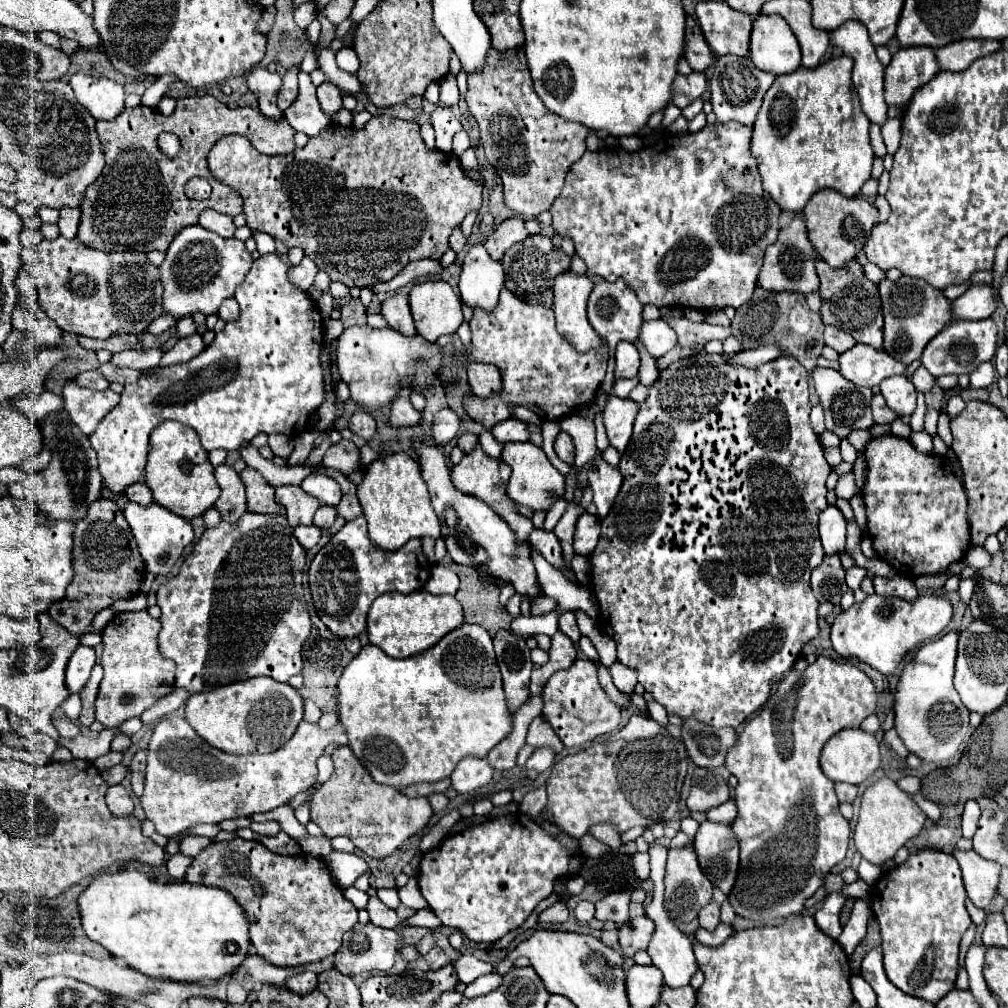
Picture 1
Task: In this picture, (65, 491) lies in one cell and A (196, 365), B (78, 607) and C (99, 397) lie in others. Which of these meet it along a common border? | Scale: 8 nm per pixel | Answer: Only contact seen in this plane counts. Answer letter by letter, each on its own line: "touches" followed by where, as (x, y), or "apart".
A: touches (97, 460)
B: touches (87, 510)
C: touches (75, 424)

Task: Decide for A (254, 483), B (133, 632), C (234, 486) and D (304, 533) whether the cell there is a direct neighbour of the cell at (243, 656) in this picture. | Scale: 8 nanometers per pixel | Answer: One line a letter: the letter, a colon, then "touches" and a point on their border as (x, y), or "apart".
A: touches (265, 513)
B: touches (163, 654)
C: touches (234, 521)
D: touches (298, 541)

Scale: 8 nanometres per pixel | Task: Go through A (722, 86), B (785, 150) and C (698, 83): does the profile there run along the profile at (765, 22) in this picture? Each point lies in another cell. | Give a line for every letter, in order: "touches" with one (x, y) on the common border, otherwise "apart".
A: touches (760, 67)
B: touches (788, 73)
C: apart

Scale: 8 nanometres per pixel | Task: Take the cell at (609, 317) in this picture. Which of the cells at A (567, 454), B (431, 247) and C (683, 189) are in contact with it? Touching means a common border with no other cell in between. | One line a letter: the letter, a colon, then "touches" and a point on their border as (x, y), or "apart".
A: apart
B: apart
C: touches (627, 285)

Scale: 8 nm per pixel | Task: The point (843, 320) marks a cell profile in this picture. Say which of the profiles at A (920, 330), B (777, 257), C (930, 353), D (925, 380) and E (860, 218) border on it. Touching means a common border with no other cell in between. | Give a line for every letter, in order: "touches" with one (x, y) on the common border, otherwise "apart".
A: touches (882, 315)
B: touches (817, 275)
C: apart
D: apart
E: touches (834, 267)

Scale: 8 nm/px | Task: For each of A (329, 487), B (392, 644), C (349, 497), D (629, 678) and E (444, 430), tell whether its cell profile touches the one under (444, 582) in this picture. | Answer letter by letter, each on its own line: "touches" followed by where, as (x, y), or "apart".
A: apart
B: touches (438, 594)
C: apart
D: apart
E: apart

